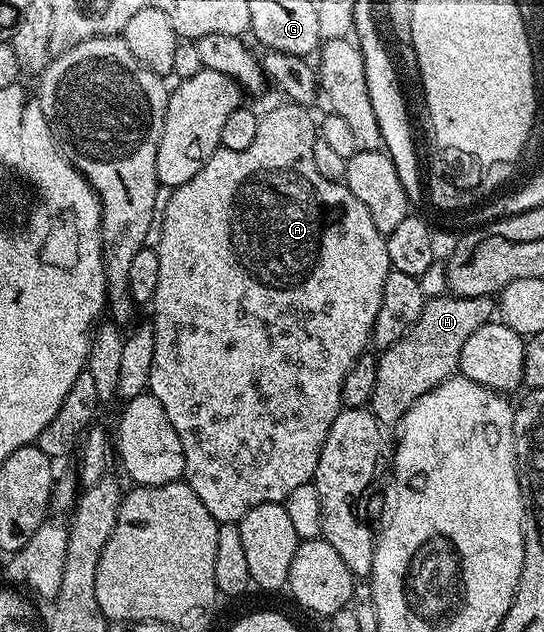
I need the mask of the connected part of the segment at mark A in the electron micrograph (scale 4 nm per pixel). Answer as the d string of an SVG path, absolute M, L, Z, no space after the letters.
M282 105L273 107L267 115L264 113L260 117L256 136L249 143L249 148L241 148L241 152L222 148L215 150L213 156L209 156L205 168L201 168L201 172L197 172L197 176L193 176L193 180L171 190L169 204L165 204L165 216L161 224L161 236L157 247L161 265L157 271L157 292L149 304L149 310L151 310L149 325L153 328L153 368L149 372L147 388L150 394L161 404L161 408L165 408L165 416L169 416L169 424L173 424L173 432L177 432L177 440L181 440L181 448L185 452L183 473L187 486L193 488L193 492L197 492L197 500L201 500L201 504L205 504L205 508L209 508L209 512L220 524L224 522L238 524L245 516L245 512L249 512L249 508L257 508L257 504L284 502L289 496L289 492L294 492L297 488L301 488L301 484L314 479L317 460L321 456L321 448L325 444L325 436L329 436L329 428L333 428L333 420L343 406L341 384L345 384L345 372L349 372L349 368L353 368L355 361L368 349L371 342L371 329L377 320L377 308L381 308L381 296L385 292L385 280L392 270L386 237L381 232L377 232L377 227L373 224L373 219L369 216L365 204L361 204L361 200L357 200L357 196L353 196L353 192L349 192L346 184L325 180L325 176L321 176L321 172L317 172L317 164L313 161L313 144L317 137L317 122L314 117L311 119L312 111L306 106Z

